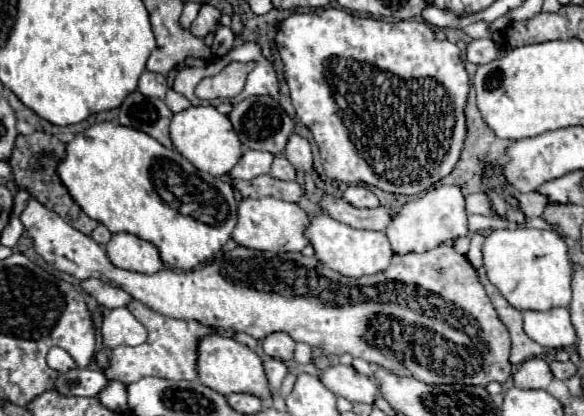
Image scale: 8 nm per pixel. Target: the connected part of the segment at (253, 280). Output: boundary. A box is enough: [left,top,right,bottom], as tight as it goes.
[19,200,511,386]

